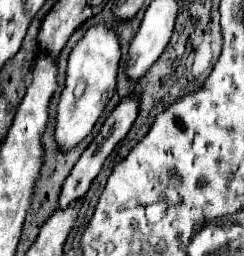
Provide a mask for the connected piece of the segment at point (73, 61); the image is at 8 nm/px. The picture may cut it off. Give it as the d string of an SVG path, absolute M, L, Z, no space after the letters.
M104 24L88 28L84 38L72 48L68 56L64 90L58 100L58 114L56 114L56 128L54 128L54 142L58 150L68 152L76 148L92 132L106 102L114 94L118 64L120 64L118 36L112 30L108 30Z

